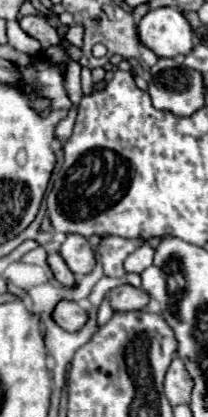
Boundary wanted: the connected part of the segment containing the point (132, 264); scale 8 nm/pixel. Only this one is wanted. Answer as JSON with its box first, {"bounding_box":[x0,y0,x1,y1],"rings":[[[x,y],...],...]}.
{"bounding_box":[124,244,154,272],"rings":[[[142,244],[140,248],[136,248],[124,262],[124,270],[126,272],[142,272],[144,268],[148,268],[152,264],[154,258],[154,248],[150,244]]]}

